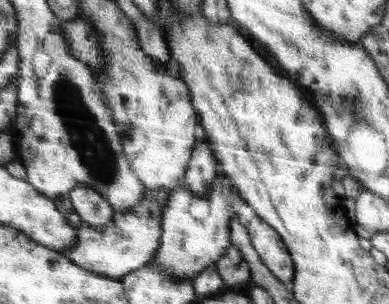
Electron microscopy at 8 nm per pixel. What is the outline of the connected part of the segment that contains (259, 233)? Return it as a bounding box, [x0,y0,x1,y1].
[246,216,293,286]

